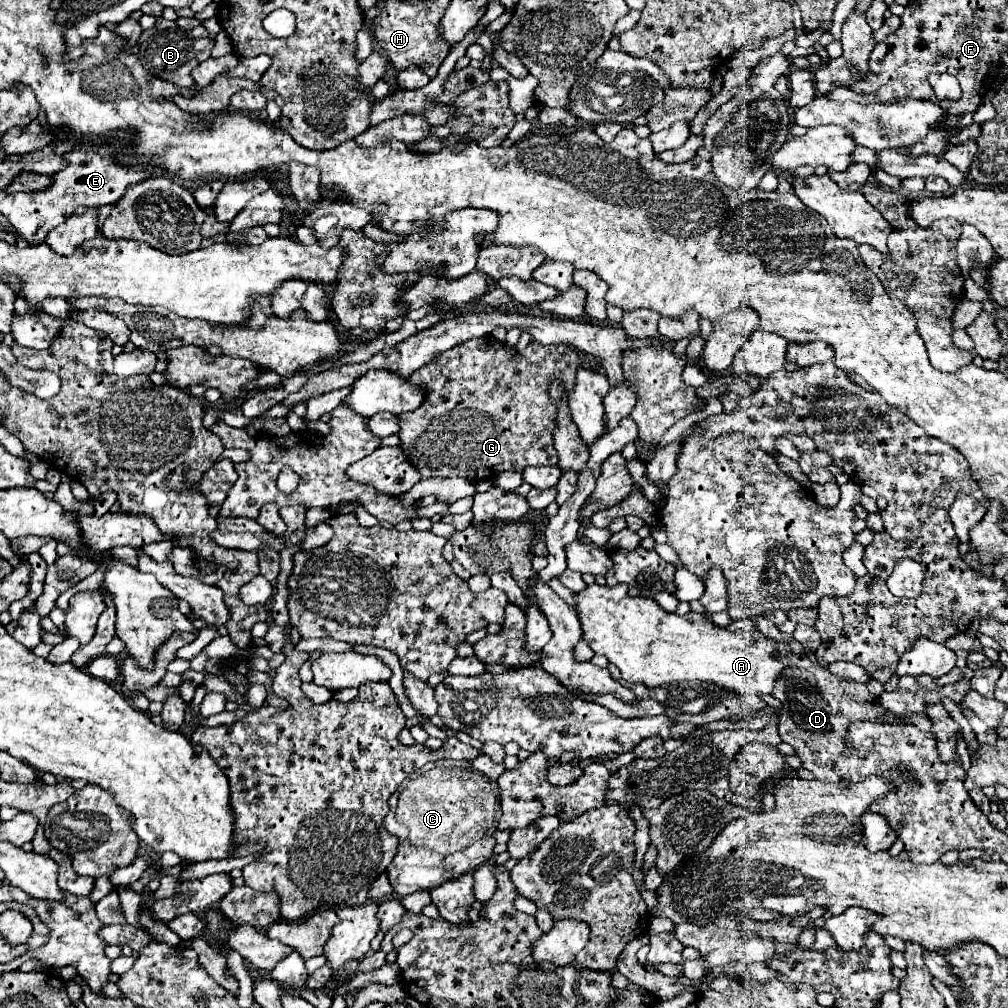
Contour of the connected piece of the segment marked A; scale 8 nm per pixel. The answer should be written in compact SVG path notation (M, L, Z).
M587 585L585 591L575 593L575 611L581 621L583 639L595 651L595 655L605 655L613 665L619 667L623 679L627 683L643 683L647 687L661 687L697 679L697 681L711 681L721 687L729 687L737 695L759 697L761 693L773 693L773 683L777 673L785 669L781 659L771 657L773 653L773 639L767 639L759 631L727 631L711 625L705 615L689 611L687 615L679 617L677 613L663 611L651 597L631 597L625 585Z

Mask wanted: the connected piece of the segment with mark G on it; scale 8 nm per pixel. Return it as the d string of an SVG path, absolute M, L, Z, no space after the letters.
M521 335L519 343L515 347L507 347L505 343L499 343L493 337L481 337L481 339L469 339L457 347L453 347L451 351L441 353L441 357L437 357L433 363L429 363L427 367L421 367L421 371L415 371L409 381L411 383L421 383L421 387L425 387L429 391L429 399L425 399L425 403L411 413L401 415L401 431L399 431L399 439L401 439L401 447L405 449L407 459L421 471L423 479L429 477L465 477L469 481L483 481L483 479L491 479L493 471L503 473L503 471L523 471L529 465L557 465L557 451L553 447L553 427L555 427L555 417L557 417L557 407L553 407L553 399L549 399L547 387L551 383L551 379L561 379L565 383L565 391L571 391L573 387L573 379L579 367L579 353L575 353L571 347L567 345L539 345L537 341L533 341L529 335Z

